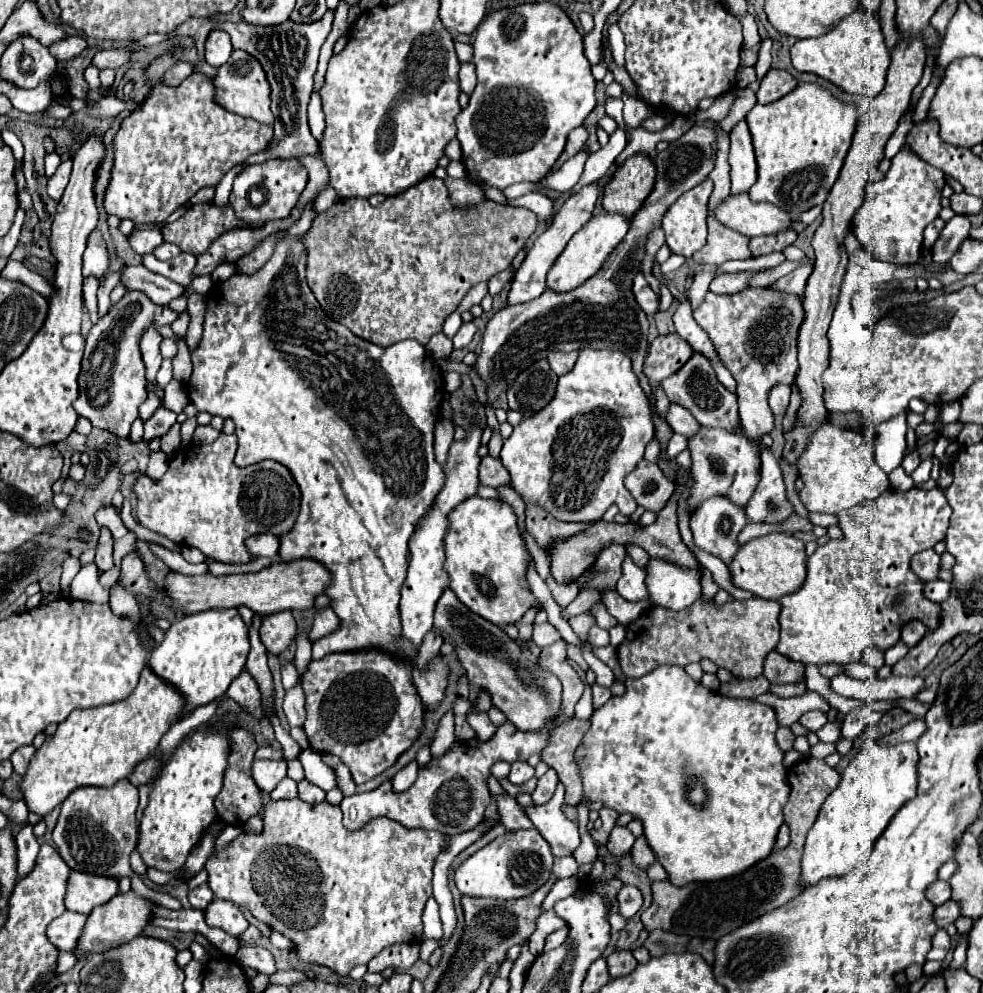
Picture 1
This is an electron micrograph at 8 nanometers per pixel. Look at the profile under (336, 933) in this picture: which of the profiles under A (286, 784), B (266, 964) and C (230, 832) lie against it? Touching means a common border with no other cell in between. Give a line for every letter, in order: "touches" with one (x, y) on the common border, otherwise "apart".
A: touches (283, 799)
B: apart
C: touches (229, 842)

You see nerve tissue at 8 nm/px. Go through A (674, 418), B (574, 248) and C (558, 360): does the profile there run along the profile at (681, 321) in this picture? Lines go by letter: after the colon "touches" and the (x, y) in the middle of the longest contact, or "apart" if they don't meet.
A: apart
B: apart
C: apart

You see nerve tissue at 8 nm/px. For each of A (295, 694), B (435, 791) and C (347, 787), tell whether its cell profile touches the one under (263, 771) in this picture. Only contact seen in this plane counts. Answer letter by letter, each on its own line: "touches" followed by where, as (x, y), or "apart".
A: apart
B: apart
C: apart

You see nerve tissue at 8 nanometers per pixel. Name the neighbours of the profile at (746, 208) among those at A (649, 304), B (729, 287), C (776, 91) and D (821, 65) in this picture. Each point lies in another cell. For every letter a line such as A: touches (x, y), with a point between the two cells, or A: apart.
A: apart
B: apart
C: apart
D: apart

